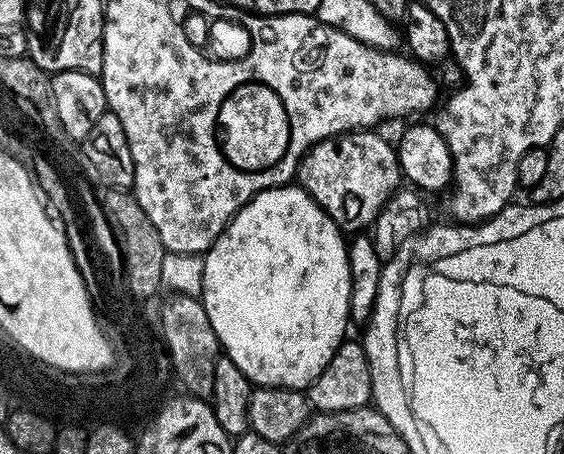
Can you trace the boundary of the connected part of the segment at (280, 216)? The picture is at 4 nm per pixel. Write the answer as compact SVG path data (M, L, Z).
M282 186L279 188L268 188L265 192L254 196L252 200L248 200L237 213L233 215L227 227L221 232L221 236L209 248L208 252L204 253L205 265L203 266L203 286L201 287L201 295L199 297L201 303L204 304L207 312L207 317L210 318L211 326L214 327L214 332L217 335L220 347L223 349L224 355L231 358L231 362L235 362L235 366L239 366L239 370L243 370L243 374L249 379L250 385L260 386L262 388L291 388L294 390L308 389L309 385L315 382L315 378L319 378L319 374L323 374L323 370L327 366L327 362L331 362L331 358L335 354L335 350L341 345L342 340L346 339L347 332L345 327L350 327L351 321L349 318L349 295L351 294L351 274L349 273L349 250L347 240L342 229L338 228L337 223L319 207L315 201L309 197L308 192L300 186Z

